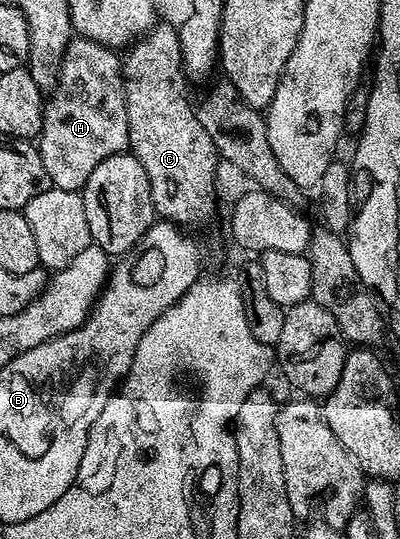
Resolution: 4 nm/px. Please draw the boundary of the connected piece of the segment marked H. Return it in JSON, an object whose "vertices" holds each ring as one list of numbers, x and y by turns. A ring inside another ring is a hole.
{"vertices":[[74,36,72,40,70,40,67,51,63,55,63,63,57,76,57,85,54,87,53,92,48,94,45,103,45,114,43,115,43,123,41,124,41,132,39,134,39,148,41,158,43,159,43,167,47,167,50,186,55,189,66,189,72,193,85,188,87,179,91,179,91,171,95,171,95,167,99,167,99,163,103,163,103,159,107,159,116,153,124,153,129,149,129,128,127,127,127,103,125,102,123,61,114,50,103,47,99,43,95,43,86,37]]}

